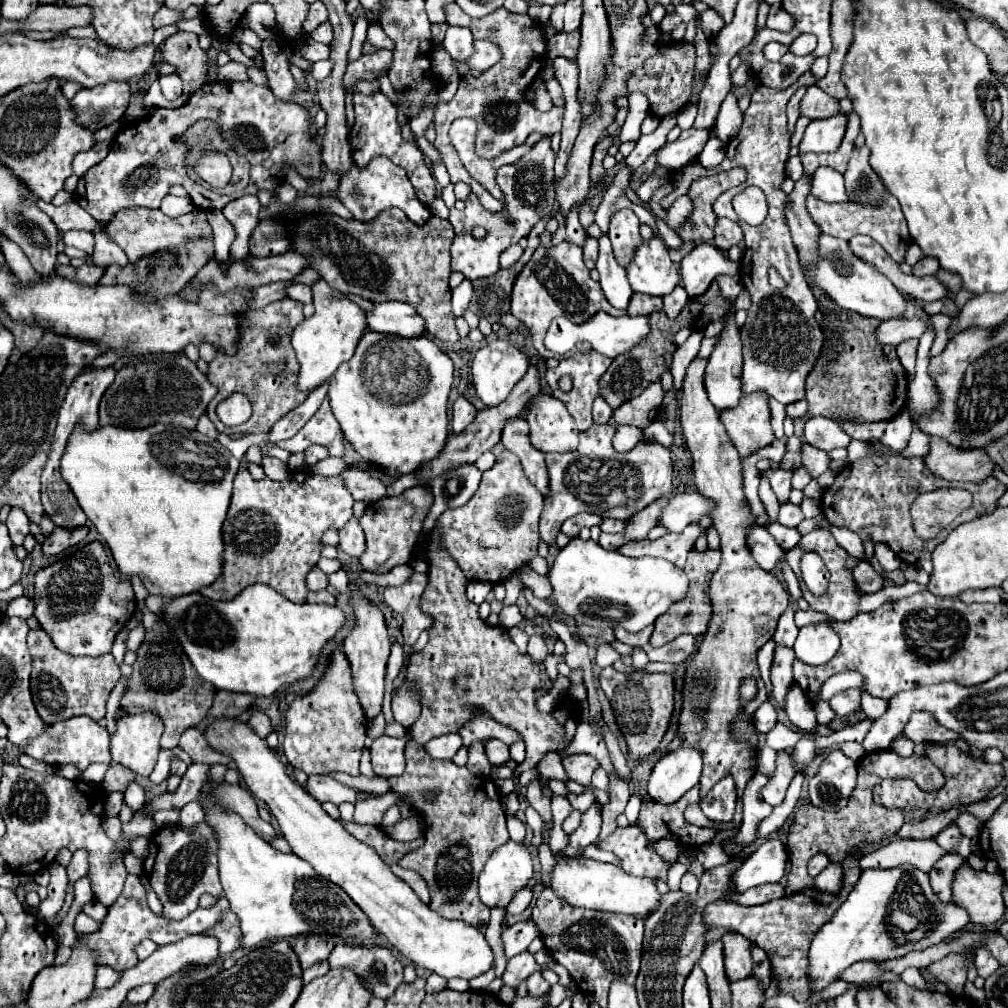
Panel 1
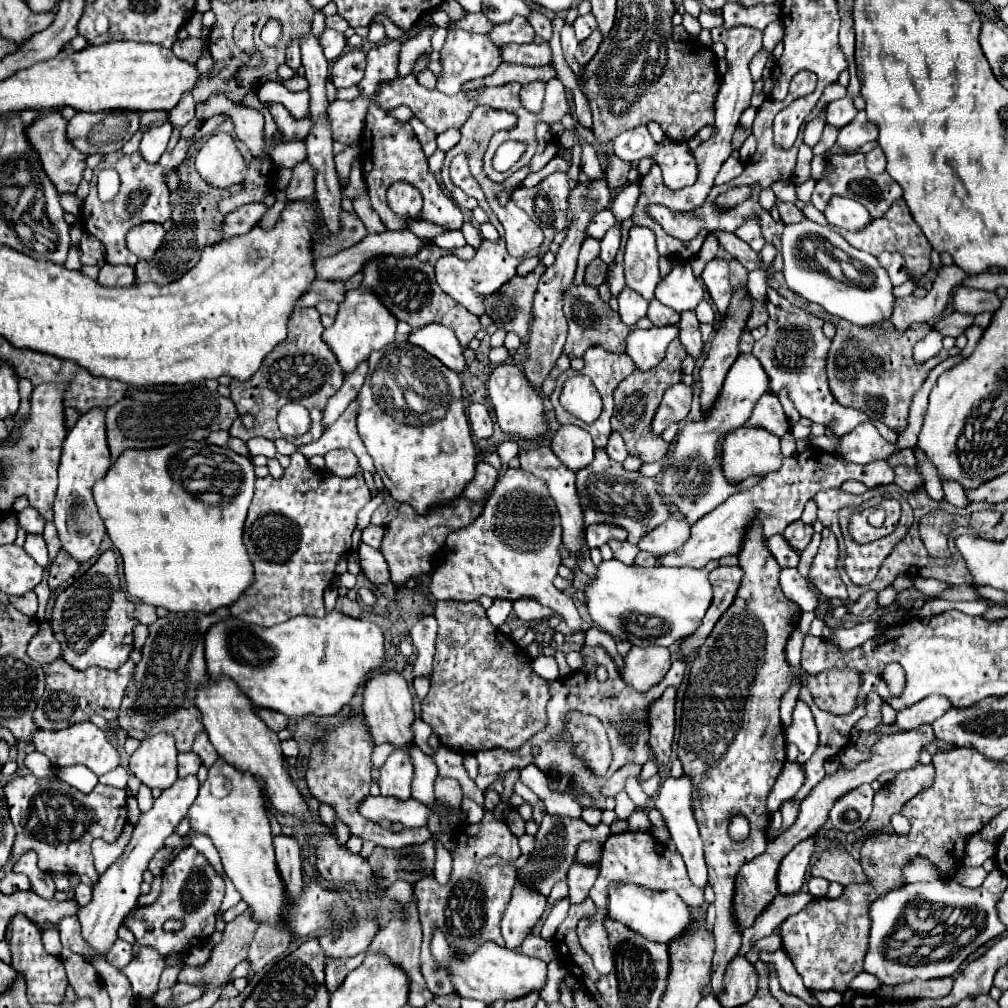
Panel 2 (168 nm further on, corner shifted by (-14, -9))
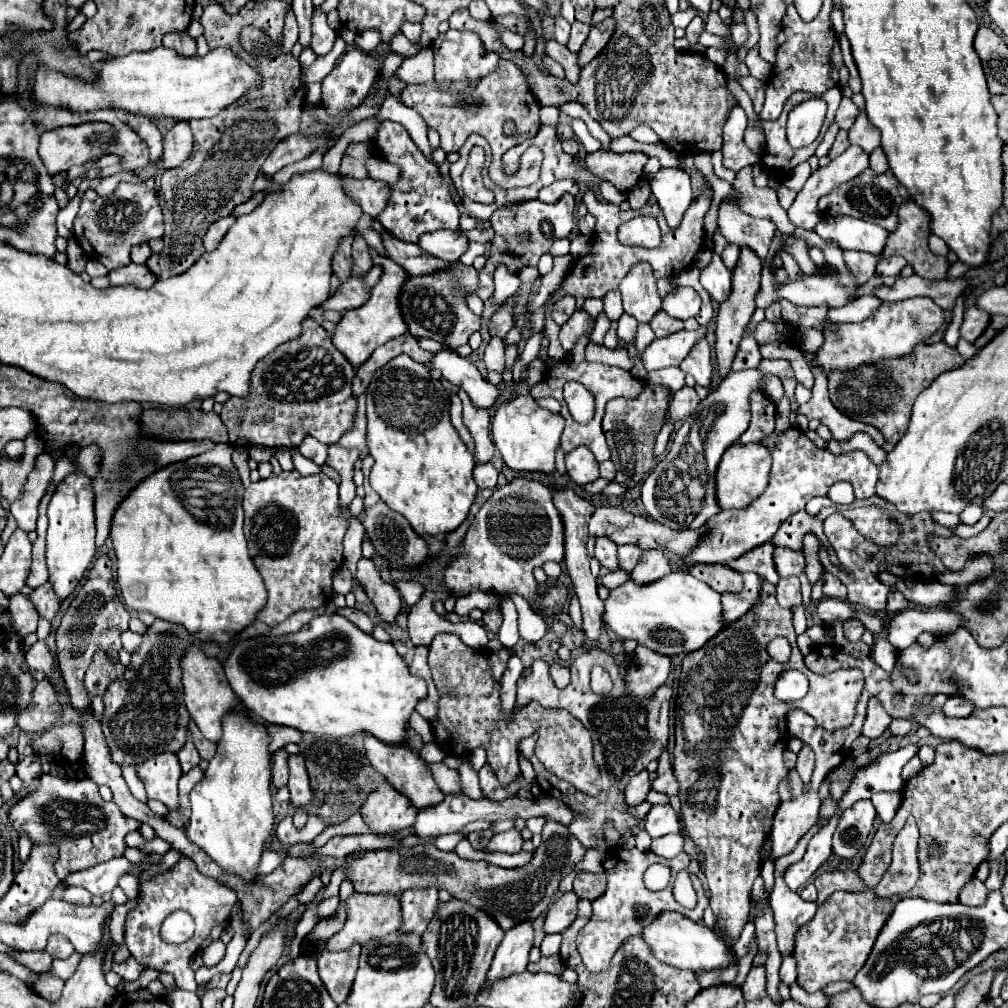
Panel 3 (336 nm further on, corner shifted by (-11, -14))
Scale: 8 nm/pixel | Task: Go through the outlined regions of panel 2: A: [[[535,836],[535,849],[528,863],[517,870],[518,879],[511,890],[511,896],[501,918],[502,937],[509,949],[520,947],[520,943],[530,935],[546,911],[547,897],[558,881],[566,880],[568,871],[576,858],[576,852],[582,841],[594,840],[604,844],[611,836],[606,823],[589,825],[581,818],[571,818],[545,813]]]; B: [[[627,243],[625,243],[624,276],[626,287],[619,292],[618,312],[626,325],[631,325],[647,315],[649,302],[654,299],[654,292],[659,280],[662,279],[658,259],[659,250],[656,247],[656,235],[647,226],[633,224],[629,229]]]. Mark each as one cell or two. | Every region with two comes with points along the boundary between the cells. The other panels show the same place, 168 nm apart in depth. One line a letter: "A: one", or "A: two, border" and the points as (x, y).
A: two, border (518, 879), (520, 878), (527, 885), (536, 888), (545, 898)
B: two, border (626, 286), (636, 290), (648, 302)

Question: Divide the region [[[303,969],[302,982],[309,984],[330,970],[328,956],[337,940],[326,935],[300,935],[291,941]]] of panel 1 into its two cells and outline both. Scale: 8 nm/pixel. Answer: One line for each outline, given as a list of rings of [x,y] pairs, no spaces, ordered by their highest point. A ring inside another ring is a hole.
[[[300,935],[291,943],[304,971],[312,964],[328,959],[337,940],[326,935]]]
[[[328,959],[316,962],[315,964],[312,964],[312,966],[309,966],[309,969],[303,971],[302,982],[304,982],[304,985],[307,985],[312,980],[315,980],[315,978],[320,978],[324,974],[327,974],[327,971],[329,970],[330,965]]]

